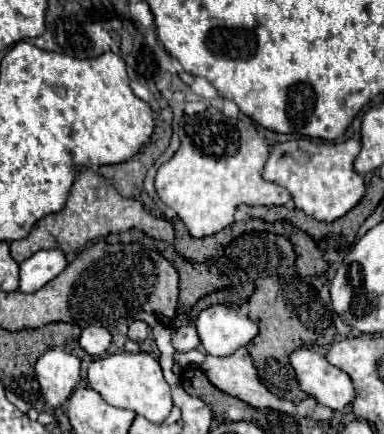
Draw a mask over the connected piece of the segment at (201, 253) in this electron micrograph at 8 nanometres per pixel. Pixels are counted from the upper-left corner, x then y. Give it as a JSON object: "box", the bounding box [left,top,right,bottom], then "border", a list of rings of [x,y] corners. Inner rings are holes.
{"box":[171,217,224,263],"border":[[[179,217],[171,219],[173,227],[175,227],[175,251],[185,257],[187,261],[203,263],[215,256],[222,256],[224,248],[214,248],[215,238],[207,236],[200,239],[195,239],[189,235],[189,231],[185,229],[183,221]]]}

